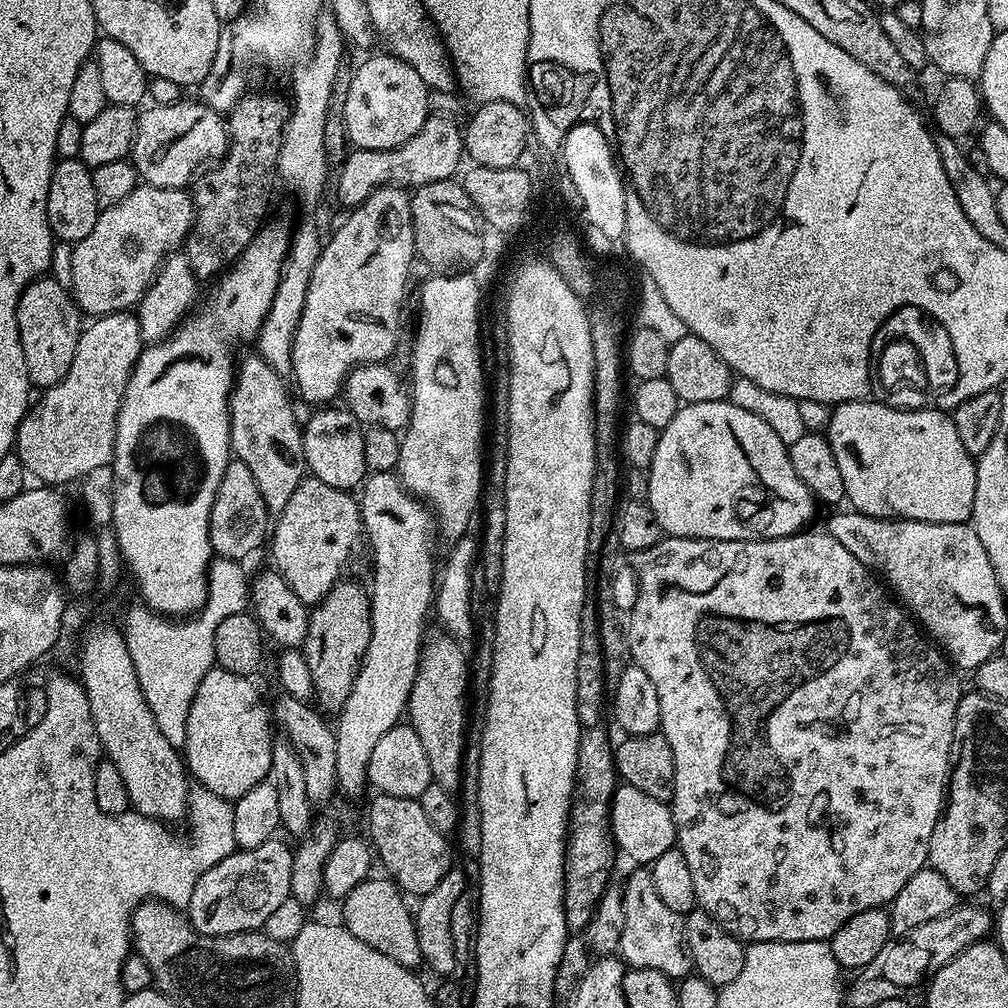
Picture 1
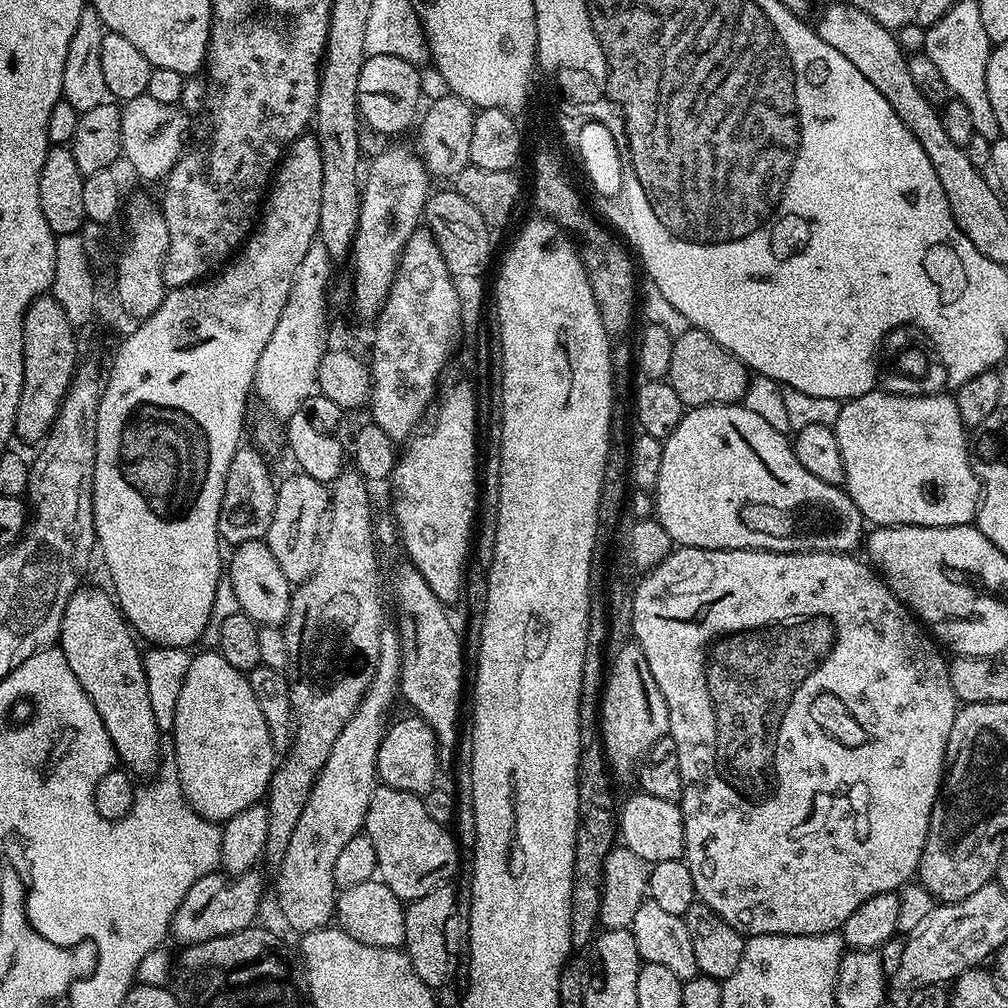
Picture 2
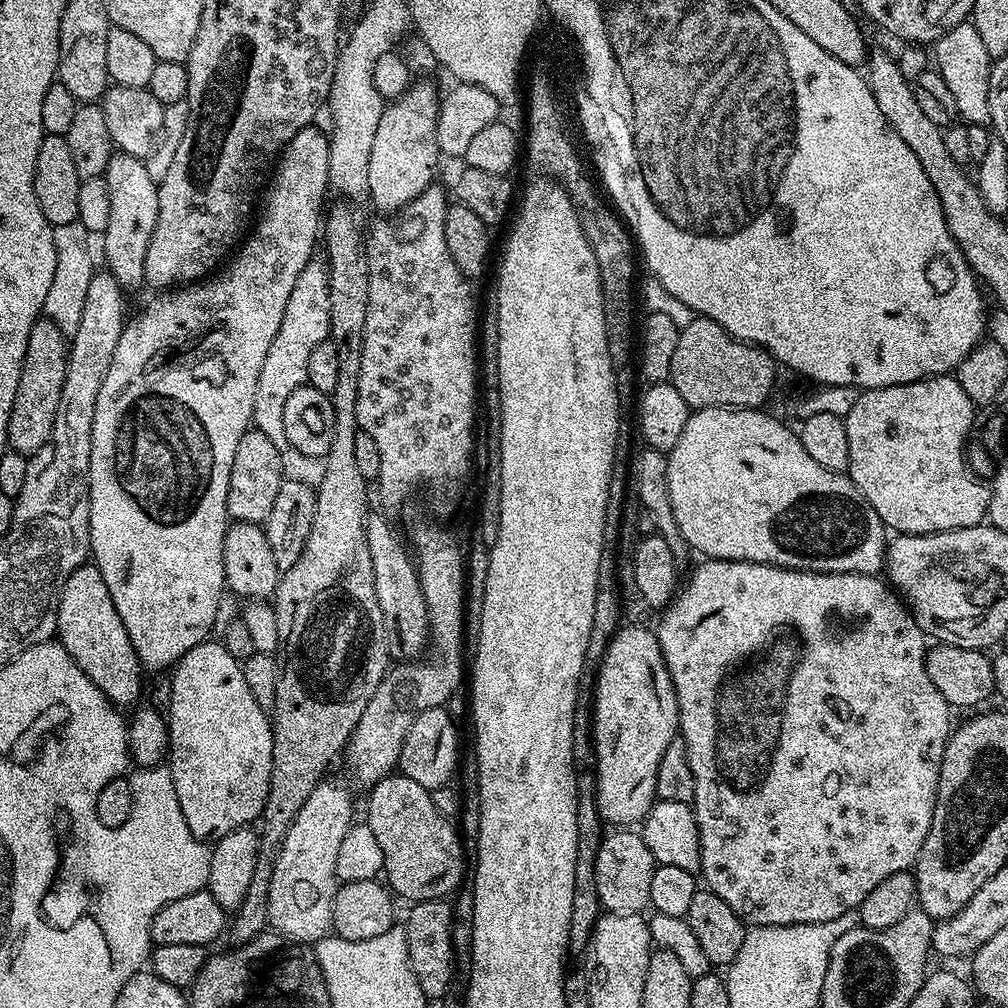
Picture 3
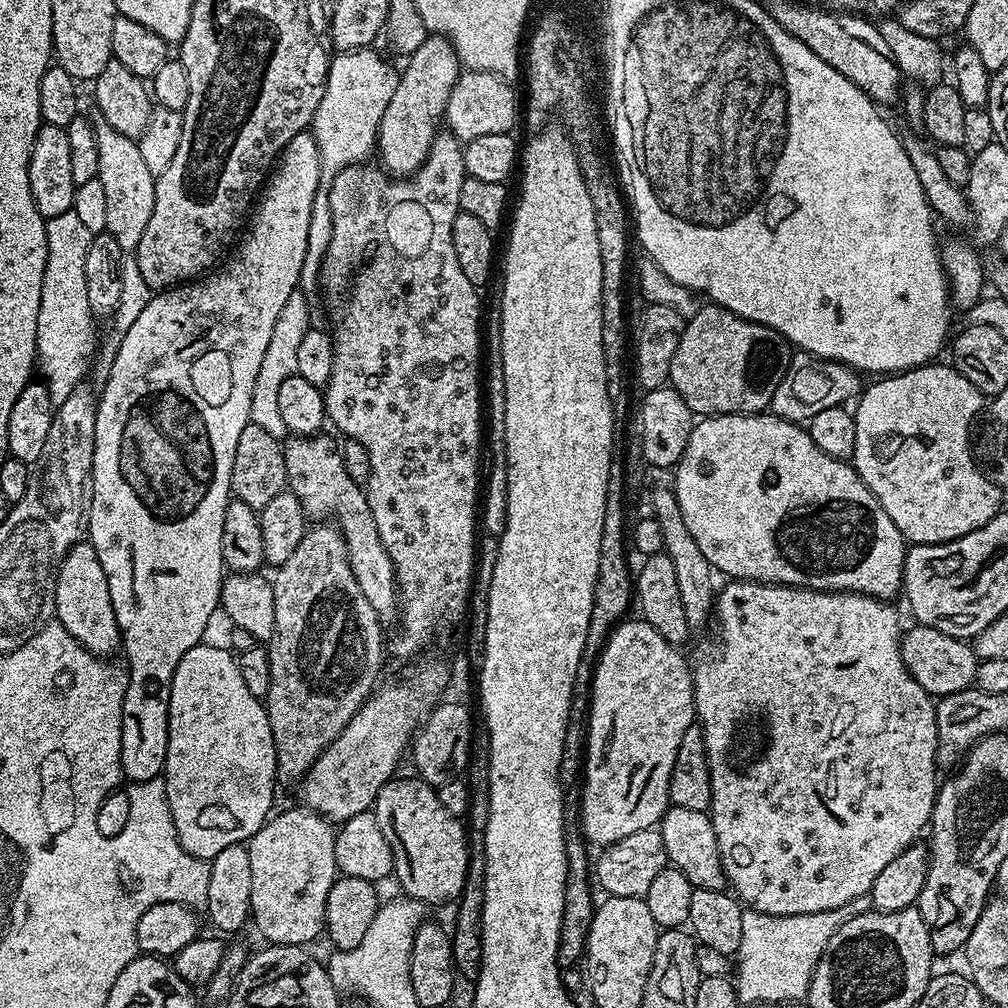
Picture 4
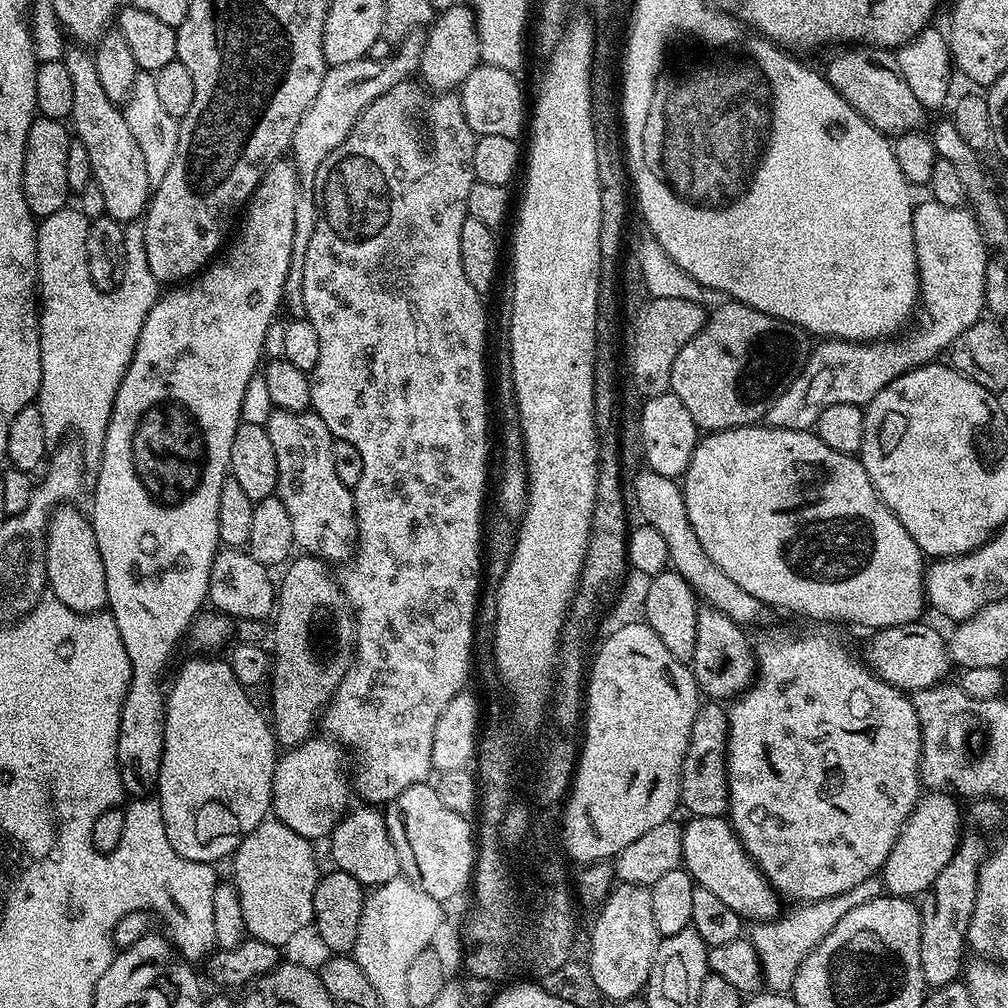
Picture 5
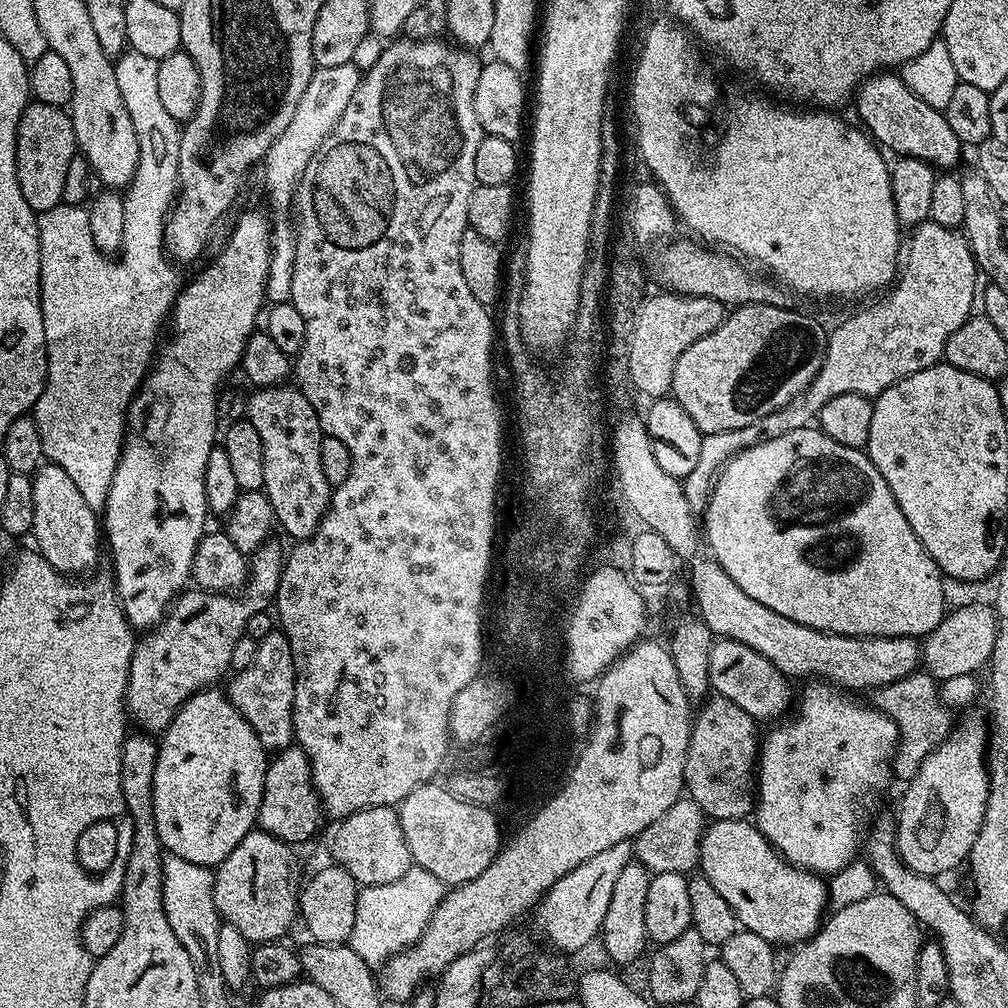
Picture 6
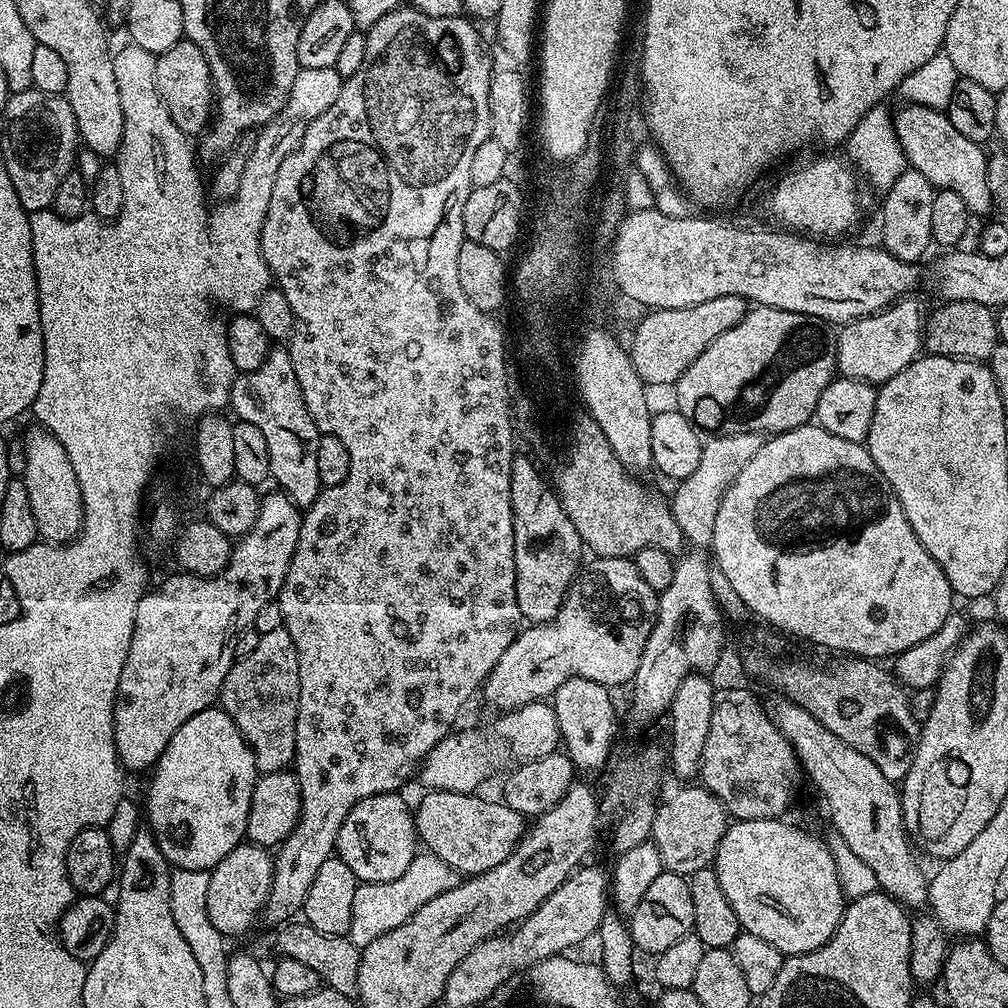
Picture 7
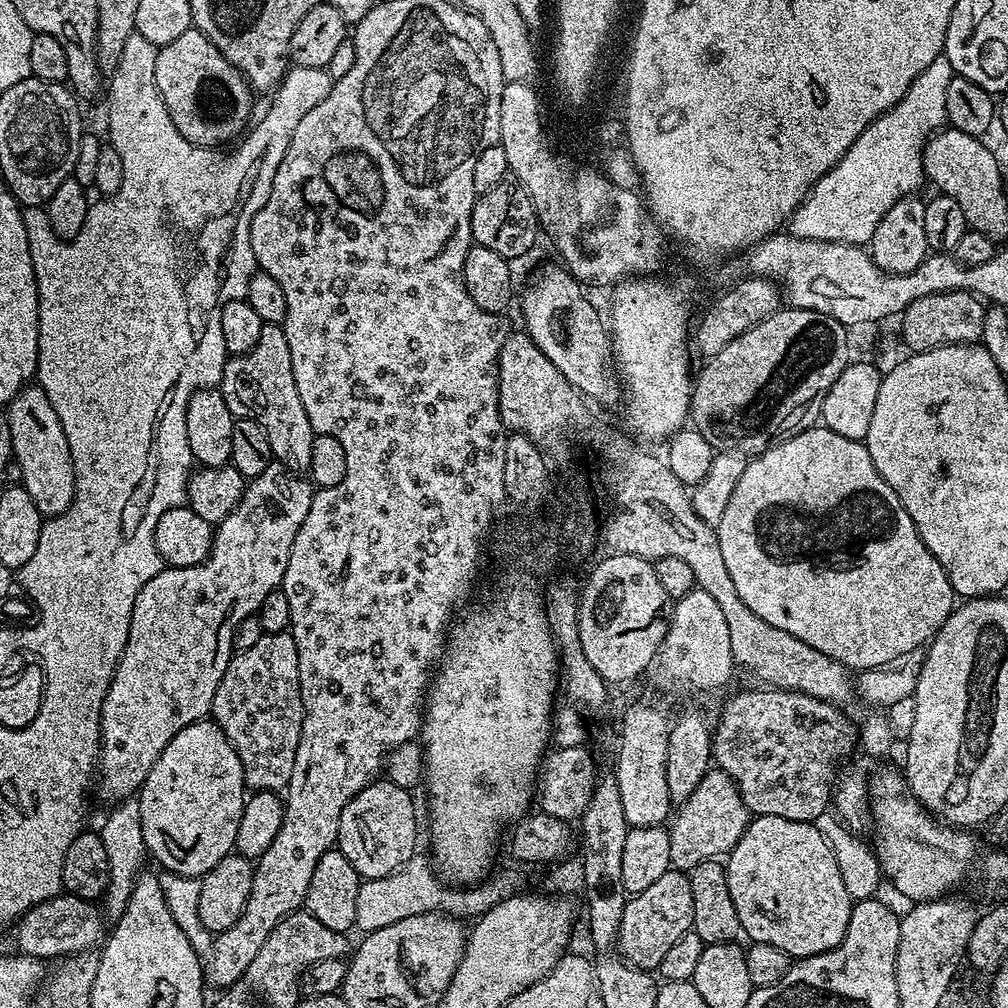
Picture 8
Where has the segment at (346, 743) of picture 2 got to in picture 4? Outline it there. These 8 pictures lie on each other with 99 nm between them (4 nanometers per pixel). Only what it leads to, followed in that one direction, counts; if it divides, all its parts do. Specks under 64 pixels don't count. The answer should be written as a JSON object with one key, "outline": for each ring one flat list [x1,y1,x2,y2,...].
{"outline":[[295,807,285,812,277,811,246,844,250,854,250,920,253,925,256,923,257,930,265,936,268,944,311,945,311,940,325,931,326,898,330,894,330,886,338,879,333,825,309,808]]}

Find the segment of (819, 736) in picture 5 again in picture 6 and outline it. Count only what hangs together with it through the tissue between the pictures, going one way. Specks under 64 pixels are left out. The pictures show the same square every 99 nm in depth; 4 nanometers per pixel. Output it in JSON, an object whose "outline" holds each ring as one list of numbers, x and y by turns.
{"outline":[[808,682,804,693,799,693,798,703,795,705,796,716,789,715,781,719,779,723,768,733,763,733,758,744,758,779,754,793,754,823,760,833,771,842,772,847,795,868,804,868,807,872,814,872,821,878,831,878,842,870,852,860,857,859,858,849,862,844,862,828,860,832,860,811,864,808,864,799,880,792,888,783,893,783,892,754,896,751,896,743,900,741,898,726,884,712,876,711,875,707,864,704,855,704,847,691,841,690,837,685,827,682]]}

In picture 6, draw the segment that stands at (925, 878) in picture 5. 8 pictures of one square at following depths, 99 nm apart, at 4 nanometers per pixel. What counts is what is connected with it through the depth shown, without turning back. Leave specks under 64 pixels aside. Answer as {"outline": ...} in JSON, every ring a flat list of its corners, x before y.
{"outline":[[968,716,961,724,959,721,943,742,928,753,916,777,907,781,905,788,908,789,900,800,900,816,897,815,895,821,896,849,910,870,923,876,941,878,967,861,974,846,974,838,978,838,978,830,982,830,982,818,986,814,989,775,986,753,989,743,989,725,984,725,976,716]]}

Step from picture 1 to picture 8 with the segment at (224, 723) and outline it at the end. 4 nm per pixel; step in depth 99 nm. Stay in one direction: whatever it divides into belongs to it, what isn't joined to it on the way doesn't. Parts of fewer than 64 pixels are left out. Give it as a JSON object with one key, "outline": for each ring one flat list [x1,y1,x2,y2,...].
{"outline":[[199,720,186,726,186,730,178,730,178,734,170,738,166,750,158,754,158,762,154,762,150,774,146,774,146,782,139,790,138,799,147,855,151,859,153,856,161,864,161,869,177,872,179,876,202,878,236,847,238,822,242,818,246,799,242,762,215,720]]}

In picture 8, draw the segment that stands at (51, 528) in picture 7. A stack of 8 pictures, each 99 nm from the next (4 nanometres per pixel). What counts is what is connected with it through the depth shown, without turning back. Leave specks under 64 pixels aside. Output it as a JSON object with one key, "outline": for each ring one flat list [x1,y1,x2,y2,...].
{"outline":[[26,386,6,405,12,439,12,455,20,468,20,484,38,506,41,516,62,515,76,496,76,475,70,454,70,442,50,398,38,386]]}

